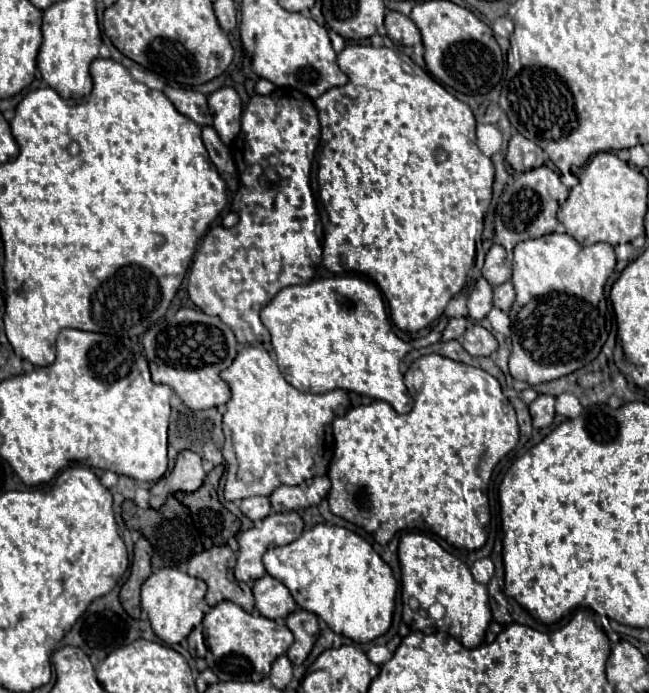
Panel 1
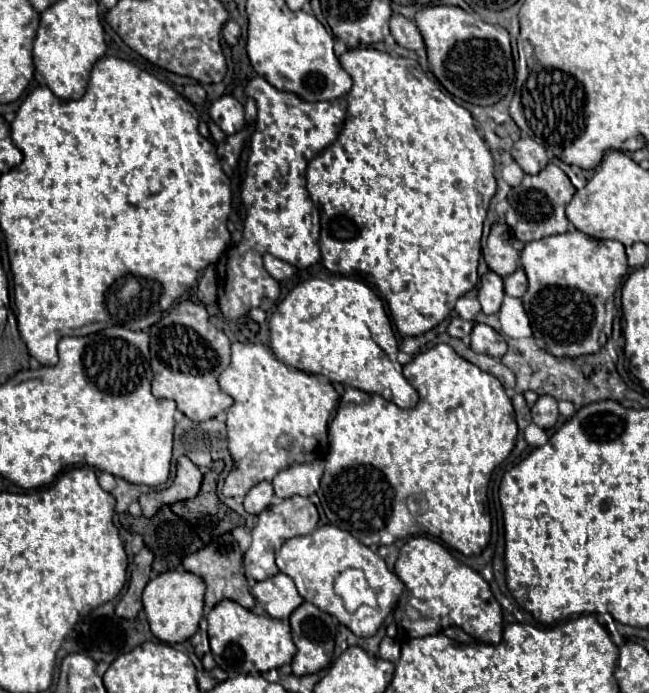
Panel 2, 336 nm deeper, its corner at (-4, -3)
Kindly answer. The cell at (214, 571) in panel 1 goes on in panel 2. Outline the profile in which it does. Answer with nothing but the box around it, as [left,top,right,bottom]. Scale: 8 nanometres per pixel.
[183,534,255,610]

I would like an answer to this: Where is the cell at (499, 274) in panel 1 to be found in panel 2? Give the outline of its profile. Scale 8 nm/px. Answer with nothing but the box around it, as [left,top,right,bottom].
[487,224,519,278]

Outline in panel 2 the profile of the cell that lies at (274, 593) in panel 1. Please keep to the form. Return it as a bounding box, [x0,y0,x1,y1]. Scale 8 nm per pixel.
[251,572,303,618]

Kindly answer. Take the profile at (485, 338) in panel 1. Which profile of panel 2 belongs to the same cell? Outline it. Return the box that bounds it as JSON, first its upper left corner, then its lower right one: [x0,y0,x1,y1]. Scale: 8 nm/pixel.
[471,324,507,358]

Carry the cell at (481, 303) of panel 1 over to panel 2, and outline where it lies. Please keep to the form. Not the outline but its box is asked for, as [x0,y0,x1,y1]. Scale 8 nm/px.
[479,272,503,314]

